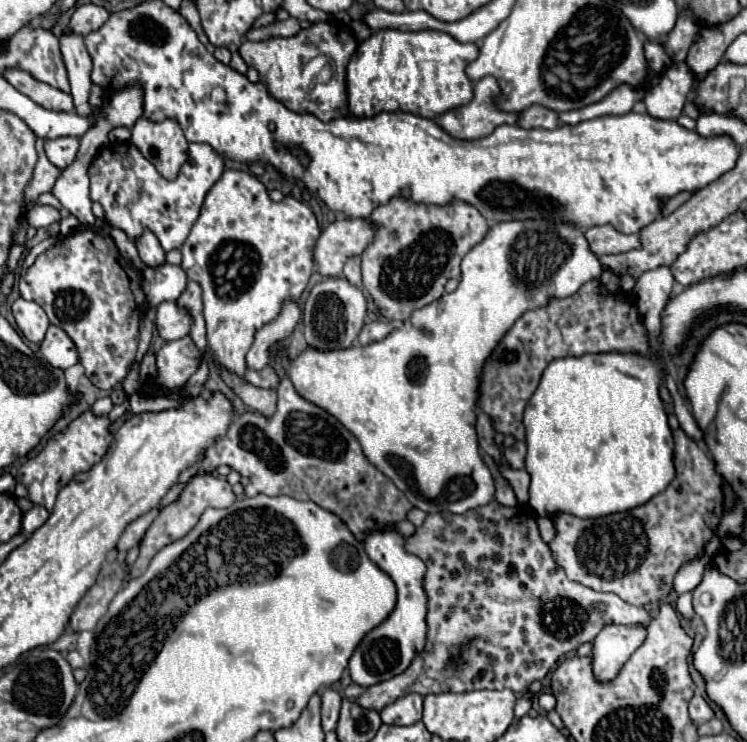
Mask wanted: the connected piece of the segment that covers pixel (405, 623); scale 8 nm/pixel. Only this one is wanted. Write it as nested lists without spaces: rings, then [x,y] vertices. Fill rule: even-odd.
[[[388,528],[372,530],[366,534],[362,544],[364,544],[364,550],[370,556],[370,560],[374,564],[378,564],[394,580],[396,590],[398,590],[396,606],[390,612],[390,616],[362,638],[362,642],[356,646],[354,654],[348,662],[352,682],[368,688],[372,684],[378,684],[380,680],[390,680],[392,676],[398,676],[400,672],[404,672],[404,668],[408,668],[408,664],[412,662],[412,656],[416,656],[416,652],[424,650],[426,596],[424,596],[424,588],[422,588],[424,562],[418,556],[404,552],[404,538],[400,534],[396,534]]]

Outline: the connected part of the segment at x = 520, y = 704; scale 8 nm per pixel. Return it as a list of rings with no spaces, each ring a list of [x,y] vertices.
[[[522,694],[520,698],[518,698],[518,702],[516,702],[516,708],[514,708],[514,716],[515,720],[520,720],[524,714],[528,714],[528,710],[530,710],[530,704],[532,702],[532,694]]]

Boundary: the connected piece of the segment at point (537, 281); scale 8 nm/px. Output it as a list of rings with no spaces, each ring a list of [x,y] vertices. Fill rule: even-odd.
[[[526,220],[526,222],[504,222],[504,224],[494,224],[494,228],[488,230],[486,238],[474,246],[462,260],[462,278],[460,278],[460,286],[452,292],[452,294],[442,294],[438,300],[434,300],[432,304],[416,310],[402,328],[390,332],[384,340],[380,342],[372,342],[368,346],[352,346],[348,350],[332,350],[332,352],[316,352],[312,348],[306,348],[300,356],[292,358],[288,362],[288,372],[290,372],[290,380],[296,388],[296,392],[300,396],[304,396],[308,402],[324,408],[326,412],[330,412],[332,416],[336,416],[344,428],[348,428],[360,442],[364,456],[380,470],[384,472],[394,484],[396,488],[400,488],[404,492],[404,496],[410,500],[412,506],[428,512],[452,512],[452,514],[464,514],[468,508],[478,508],[488,504],[490,500],[494,500],[494,478],[488,470],[488,466],[484,464],[480,452],[478,452],[478,440],[476,440],[476,408],[478,408],[478,386],[480,386],[480,372],[484,362],[488,360],[488,356],[494,352],[496,344],[500,344],[500,340],[504,338],[504,334],[508,332],[508,328],[528,310],[538,310],[542,306],[546,306],[552,298],[564,298],[564,296],[572,296],[584,282],[594,280],[602,274],[604,268],[600,268],[600,262],[596,258],[596,254],[588,252],[588,242],[584,240],[584,234],[570,226],[570,224],[562,224],[556,226],[552,222],[546,220]]]

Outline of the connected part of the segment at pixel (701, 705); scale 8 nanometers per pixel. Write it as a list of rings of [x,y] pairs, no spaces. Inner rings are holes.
[[[694,696],[694,698],[690,700],[690,708],[688,708],[688,710],[690,710],[690,720],[692,720],[696,726],[708,722],[708,720],[714,716],[712,708],[708,706],[708,702],[706,702],[702,696]]]

